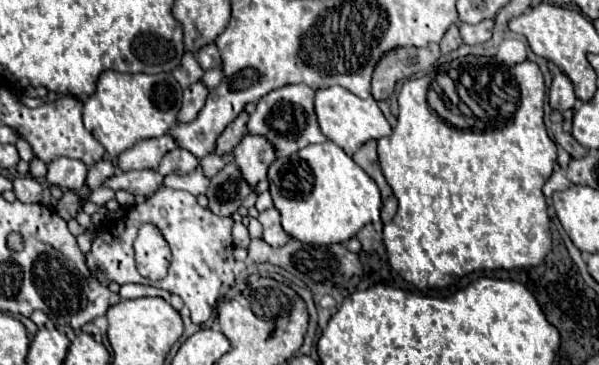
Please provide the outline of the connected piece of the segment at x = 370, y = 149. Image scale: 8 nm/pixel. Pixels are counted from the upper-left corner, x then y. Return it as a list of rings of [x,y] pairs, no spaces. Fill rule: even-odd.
[[[367,141],[355,155],[353,155],[355,163],[361,165],[373,179],[375,183],[379,185],[381,189],[381,197],[387,199],[391,195],[391,187],[389,183],[385,181],[383,173],[381,173],[381,167],[379,167],[379,159],[377,159],[377,141]]]

